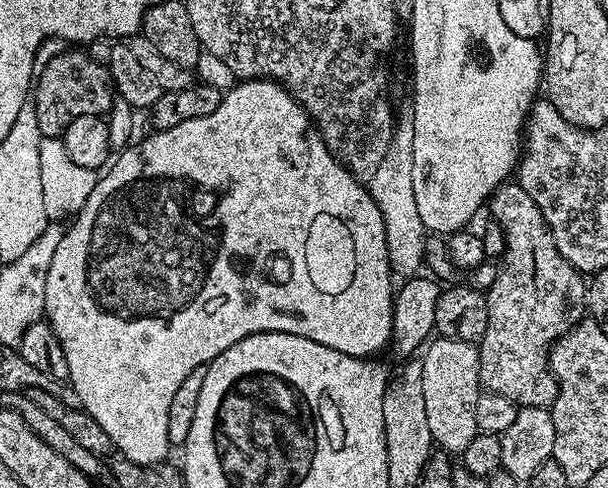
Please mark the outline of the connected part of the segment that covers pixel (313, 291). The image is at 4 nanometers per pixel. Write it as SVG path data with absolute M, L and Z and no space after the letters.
M258 79L256 81L242 80L240 83L234 84L222 96L219 107L215 107L215 111L211 115L203 115L199 119L187 119L187 123L179 123L179 127L159 129L150 132L150 134L150 137L143 138L138 145L133 143L126 148L122 148L112 158L107 172L104 175L98 176L95 191L91 191L91 195L87 198L87 203L83 203L83 207L77 212L77 216L72 218L70 225L73 226L68 226L64 230L59 247L51 255L51 265L47 267L46 287L43 296L43 313L47 318L50 328L53 329L55 335L58 337L59 343L62 344L63 353L67 359L67 367L70 368L67 381L73 387L80 408L84 409L86 413L89 413L91 419L95 419L95 423L99 423L99 427L103 427L103 431L107 431L114 450L120 456L125 457L131 463L156 466L159 461L157 457L165 457L171 452L171 446L167 439L167 414L169 408L171 408L171 399L175 396L175 387L179 387L179 383L187 375L191 375L191 371L195 371L197 364L208 365L220 353L227 351L227 347L239 343L239 339L250 337L256 333L303 335L307 339L315 339L315 343L323 343L323 347L331 347L335 351L343 351L343 355L351 355L352 357L362 359L372 358L374 355L377 355L373 353L379 352L385 344L390 344L393 335L393 298L395 296L395 284L393 285L393 281L395 282L395 274L389 263L387 235L383 227L383 215L379 215L379 207L375 207L375 199L369 194L368 188L344 166L340 165L331 155L331 151L327 151L327 147L323 143L319 131L313 125L313 120L309 118L305 108L290 95L283 85L279 85L276 81L270 81L268 79Z

